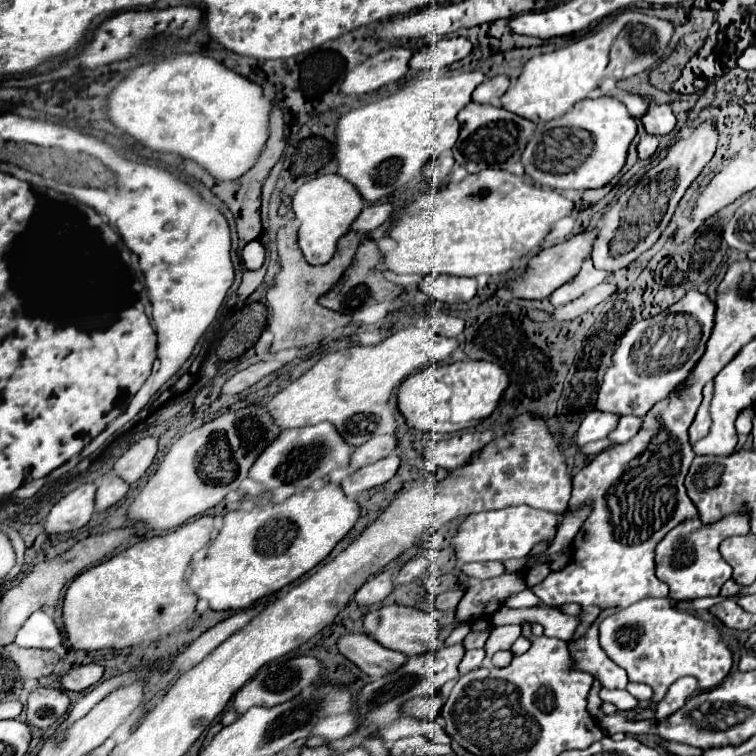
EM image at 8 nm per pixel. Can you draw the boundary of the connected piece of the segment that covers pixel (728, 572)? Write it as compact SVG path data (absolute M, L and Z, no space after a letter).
M729 513L709 525L701 523L701 519L685 519L673 527L655 547L655 573L669 585L669 597L673 601L691 601L719 595L721 585L733 575L731 565L719 553L719 543L731 535L747 535L749 529L749 513Z

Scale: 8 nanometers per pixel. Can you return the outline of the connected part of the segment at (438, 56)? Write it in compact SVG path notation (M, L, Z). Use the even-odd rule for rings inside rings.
M449 37L449 39L441 39L429 47L425 47L423 51L415 53L409 61L409 65L413 69L443 69L463 57L467 57L473 51L473 45L469 39L465 37Z

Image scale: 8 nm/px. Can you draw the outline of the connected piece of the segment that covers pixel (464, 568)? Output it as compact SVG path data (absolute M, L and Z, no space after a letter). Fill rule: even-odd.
M485 561L485 563L461 563L459 569L461 569L463 575L475 577L475 579L491 579L491 577L503 575L503 565L501 565L501 563L495 563L495 561Z

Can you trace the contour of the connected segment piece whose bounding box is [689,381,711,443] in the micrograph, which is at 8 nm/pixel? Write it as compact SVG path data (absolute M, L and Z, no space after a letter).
M711 381L705 385L703 389L703 403L695 415L695 421L689 429L689 437L691 437L691 443L705 437L709 433L709 427L711 427L711 417L709 417L709 401L711 401Z

